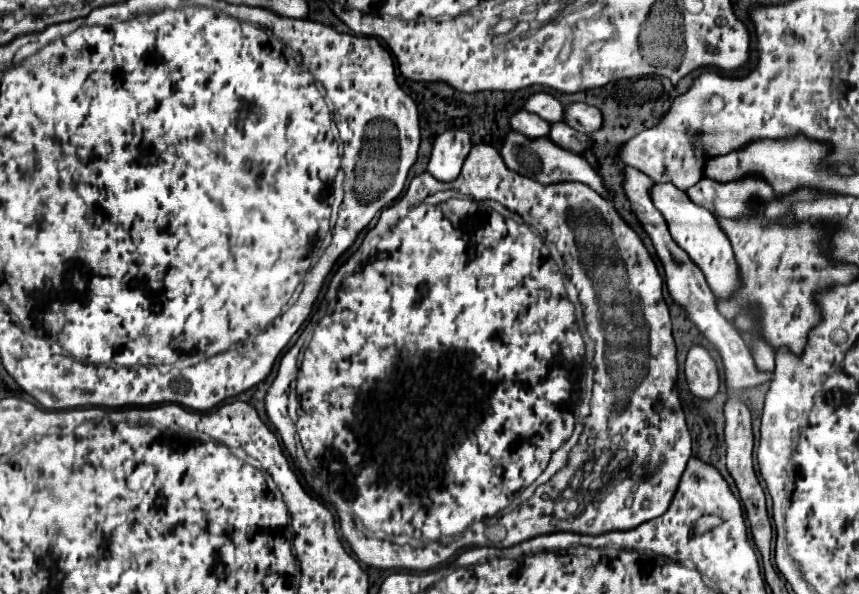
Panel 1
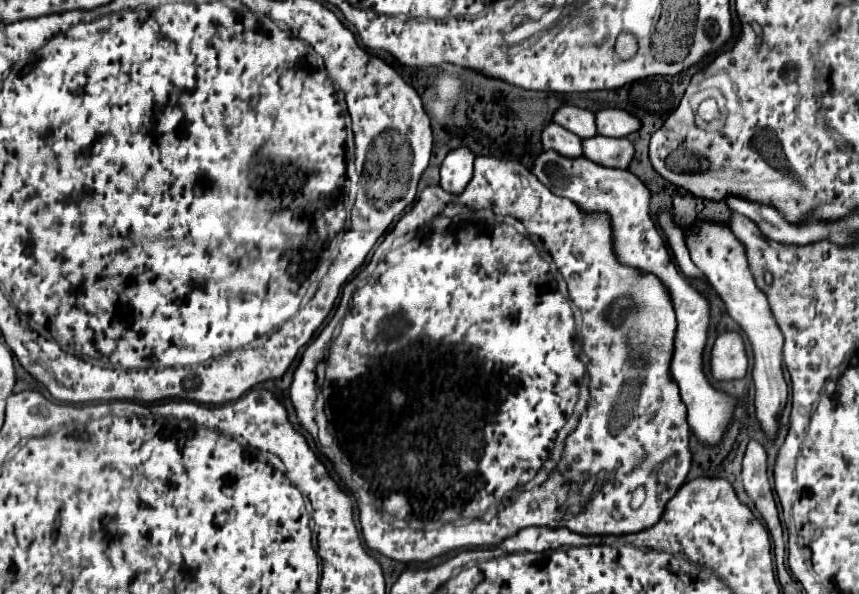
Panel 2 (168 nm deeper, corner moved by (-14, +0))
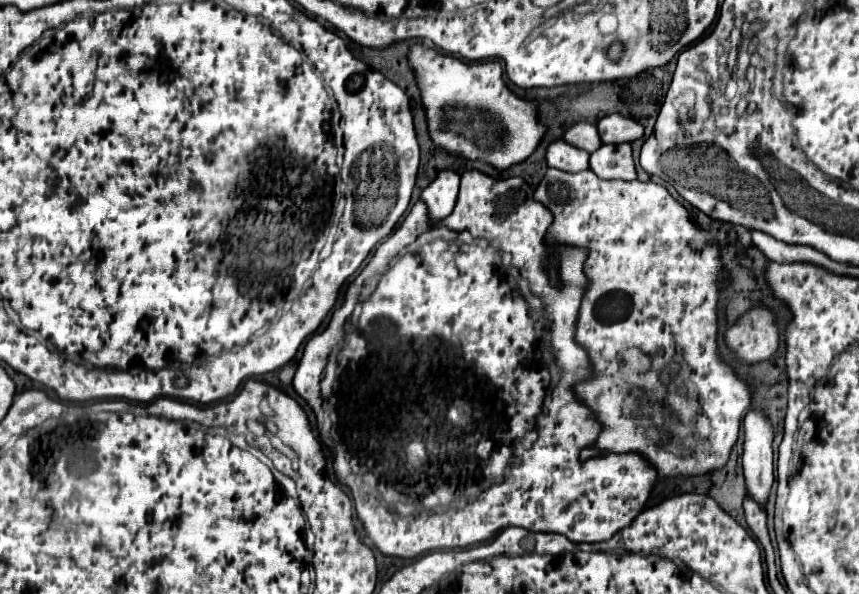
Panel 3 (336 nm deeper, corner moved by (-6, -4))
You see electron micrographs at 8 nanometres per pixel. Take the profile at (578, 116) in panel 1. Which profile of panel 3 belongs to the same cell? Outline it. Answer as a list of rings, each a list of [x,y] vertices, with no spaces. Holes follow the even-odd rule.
[[[610,114],[598,122],[598,132],[604,144],[622,144],[642,138],[644,128],[632,118],[624,118],[622,114]]]

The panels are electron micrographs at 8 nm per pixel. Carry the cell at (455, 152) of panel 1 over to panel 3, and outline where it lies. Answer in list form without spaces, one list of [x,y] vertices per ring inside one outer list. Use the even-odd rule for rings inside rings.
[[[442,170],[436,180],[422,190],[420,200],[426,204],[428,208],[428,222],[434,226],[438,222],[442,222],[456,204],[456,196],[458,196],[458,184],[460,184],[460,176],[452,170]]]

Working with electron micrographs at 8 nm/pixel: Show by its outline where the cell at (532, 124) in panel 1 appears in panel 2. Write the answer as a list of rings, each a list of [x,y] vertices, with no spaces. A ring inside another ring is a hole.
[[[550,122],[542,130],[544,150],[556,150],[562,156],[582,156],[582,140],[556,122]]]

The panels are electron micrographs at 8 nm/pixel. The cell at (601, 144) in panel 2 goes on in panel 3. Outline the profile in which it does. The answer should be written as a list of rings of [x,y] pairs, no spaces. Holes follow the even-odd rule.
[[[604,144],[590,154],[590,170],[602,180],[636,180],[630,144]]]

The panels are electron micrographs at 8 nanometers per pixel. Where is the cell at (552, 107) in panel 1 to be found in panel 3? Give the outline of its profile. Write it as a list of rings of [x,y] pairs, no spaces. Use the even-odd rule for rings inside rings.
[[[578,122],[574,124],[566,134],[564,134],[564,140],[576,148],[582,148],[586,152],[596,152],[602,142],[600,142],[600,136],[598,136],[598,130],[594,124],[588,124],[588,122]]]

